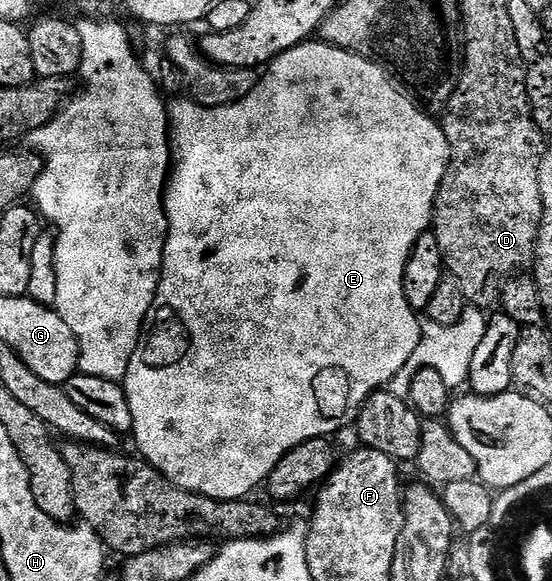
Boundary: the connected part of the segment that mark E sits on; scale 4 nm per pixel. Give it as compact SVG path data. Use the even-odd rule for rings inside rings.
M309 39L302 45L295 45L290 51L278 55L272 60L272 64L263 70L262 76L257 80L254 91L246 95L241 101L235 101L232 105L219 105L216 109L201 108L200 113L192 113L189 117L173 116L170 121L170 144L172 146L172 164L168 175L168 184L164 190L164 210L168 216L168 238L164 248L164 266L160 272L160 282L152 309L148 318L144 321L144 332L140 334L140 342L130 359L130 369L126 371L123 379L124 394L130 403L130 415L132 416L131 436L136 437L136 445L139 456L153 465L155 469L170 483L182 487L186 491L194 491L198 495L206 495L210 499L219 501L238 501L247 498L256 488L263 486L268 480L270 471L282 459L282 455L289 453L294 447L306 443L306 439L318 439L319 437L331 438L332 433L344 429L353 424L360 416L360 409L366 403L366 399L372 393L383 390L394 375L406 366L415 348L420 343L421 318L417 310L410 307L410 303L404 294L404 272L410 251L414 243L418 243L418 235L429 232L434 221L436 211L436 196L442 187L442 179L448 170L448 163L452 159L452 149L444 134L444 126L439 120L427 117L410 98L396 90L397 82L383 68L380 69L375 60L363 57L357 53L351 53L349 49L340 49L336 45L327 45L319 39Z

